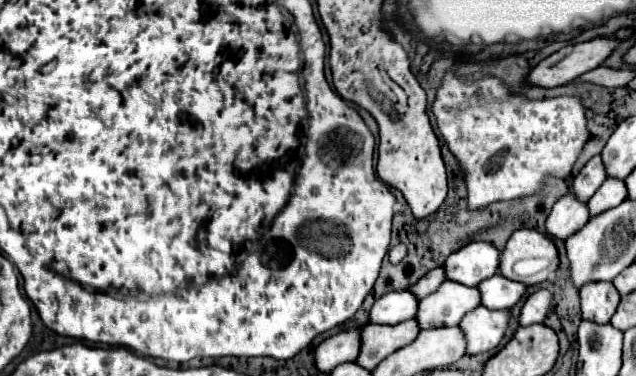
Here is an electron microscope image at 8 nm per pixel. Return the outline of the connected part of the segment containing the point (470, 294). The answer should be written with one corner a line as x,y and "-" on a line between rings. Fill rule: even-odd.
446,280
434,294
420,300
416,320
420,328
438,328
438,326
456,326
468,310
480,306
480,294
476,288
460,286
458,282

